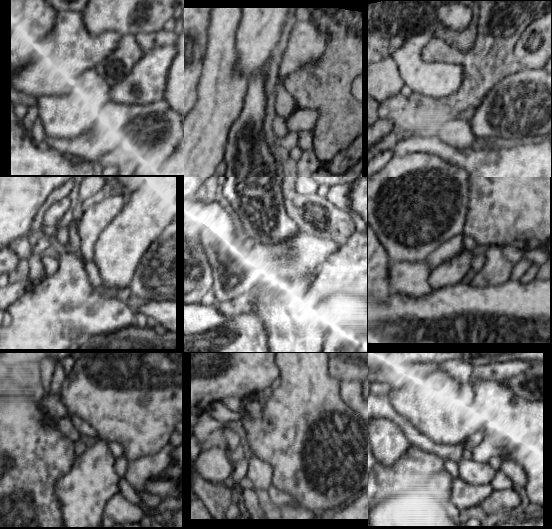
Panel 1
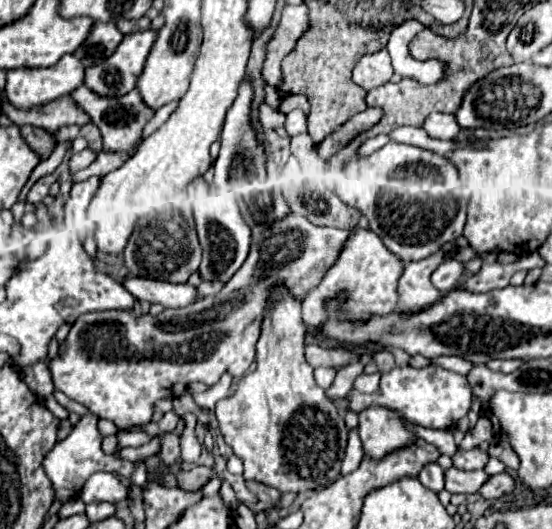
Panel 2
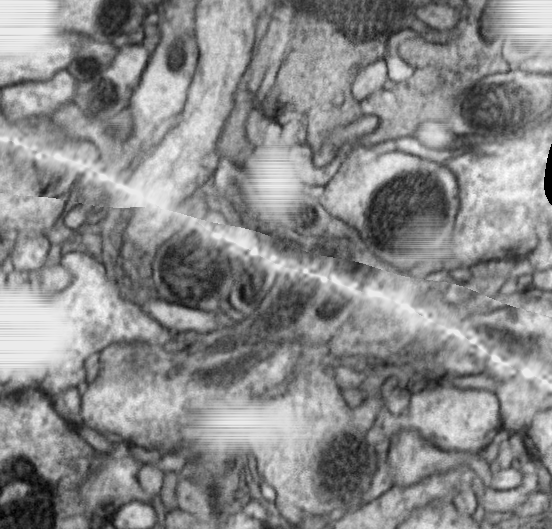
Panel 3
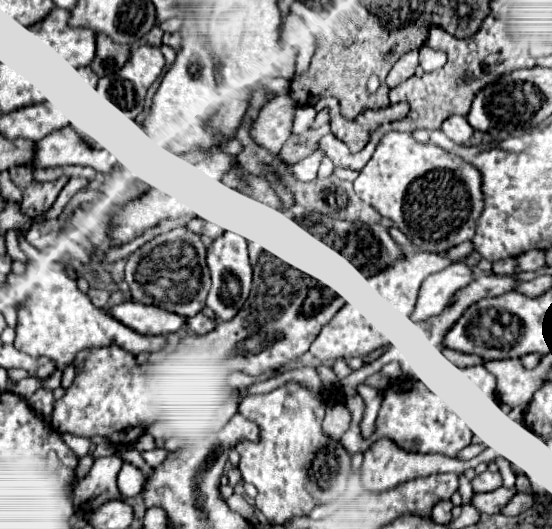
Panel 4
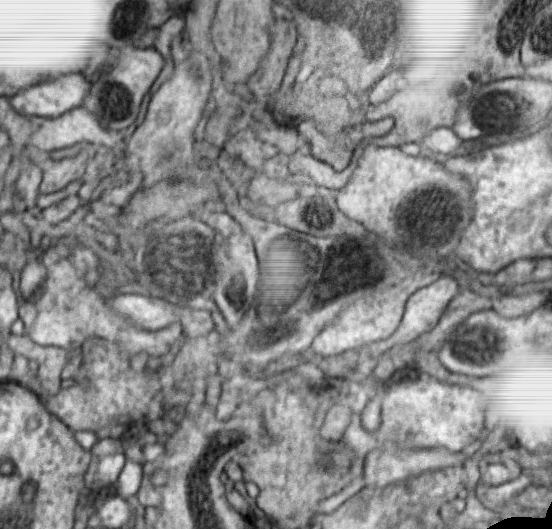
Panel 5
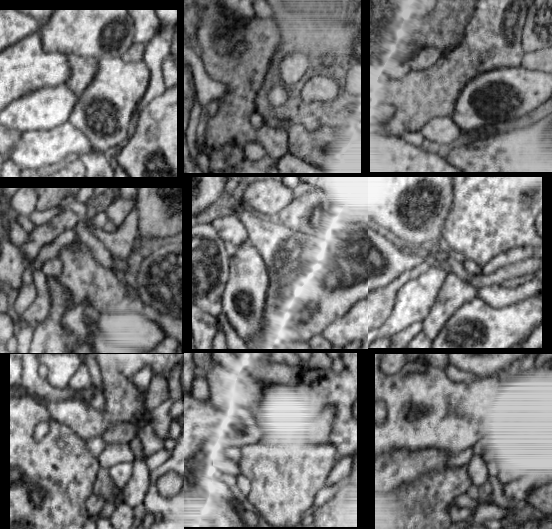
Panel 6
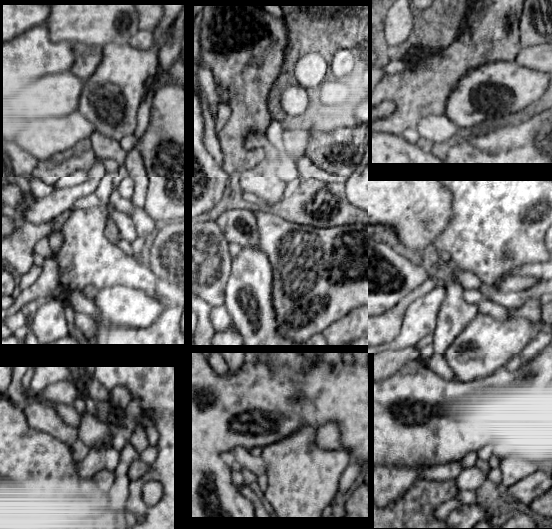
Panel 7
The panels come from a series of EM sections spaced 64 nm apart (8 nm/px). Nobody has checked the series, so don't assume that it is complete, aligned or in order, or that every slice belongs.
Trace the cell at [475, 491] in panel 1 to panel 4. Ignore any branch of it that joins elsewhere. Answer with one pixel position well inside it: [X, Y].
[493, 502]

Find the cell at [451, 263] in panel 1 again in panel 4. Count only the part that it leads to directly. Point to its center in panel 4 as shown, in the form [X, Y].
[435, 295]

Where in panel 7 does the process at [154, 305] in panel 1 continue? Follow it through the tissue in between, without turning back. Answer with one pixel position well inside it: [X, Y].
[119, 306]

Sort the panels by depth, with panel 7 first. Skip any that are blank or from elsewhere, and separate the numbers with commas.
7, 6, 5, 4, 3, 2, 1

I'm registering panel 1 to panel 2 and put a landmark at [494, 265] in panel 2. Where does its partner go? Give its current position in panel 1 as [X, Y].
[494, 262]

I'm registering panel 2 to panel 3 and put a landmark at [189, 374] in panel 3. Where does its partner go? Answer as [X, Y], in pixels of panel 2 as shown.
[159, 349]

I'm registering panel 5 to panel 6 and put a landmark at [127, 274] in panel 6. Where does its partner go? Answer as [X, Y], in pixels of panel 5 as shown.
[132, 257]

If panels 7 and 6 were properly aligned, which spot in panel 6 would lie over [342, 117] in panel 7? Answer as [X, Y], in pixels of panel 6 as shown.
[324, 113]

